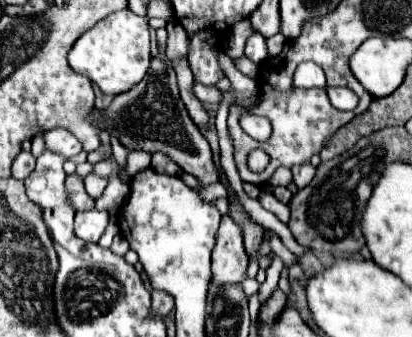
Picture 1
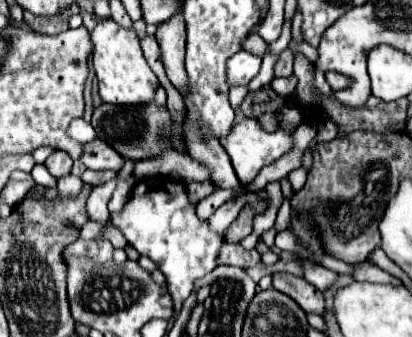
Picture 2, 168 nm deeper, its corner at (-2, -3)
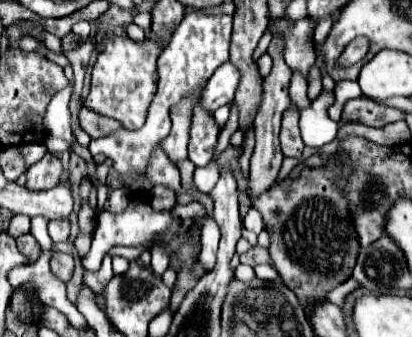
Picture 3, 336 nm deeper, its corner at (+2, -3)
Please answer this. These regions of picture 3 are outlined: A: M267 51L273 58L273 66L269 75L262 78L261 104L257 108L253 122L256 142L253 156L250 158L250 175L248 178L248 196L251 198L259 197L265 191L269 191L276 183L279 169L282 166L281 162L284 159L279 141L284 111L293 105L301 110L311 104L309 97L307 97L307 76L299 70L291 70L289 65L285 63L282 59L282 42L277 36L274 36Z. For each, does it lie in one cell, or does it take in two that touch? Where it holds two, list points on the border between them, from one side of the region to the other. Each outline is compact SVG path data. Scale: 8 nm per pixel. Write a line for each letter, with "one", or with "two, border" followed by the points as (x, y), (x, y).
A: two, border (293, 70), (287, 88), (289, 98), (293, 104)

